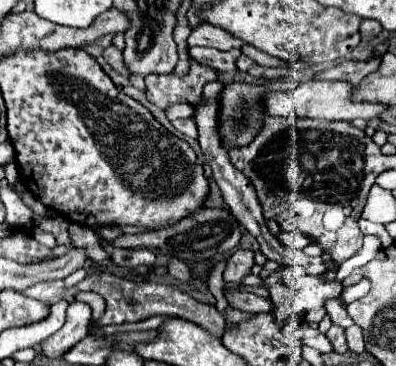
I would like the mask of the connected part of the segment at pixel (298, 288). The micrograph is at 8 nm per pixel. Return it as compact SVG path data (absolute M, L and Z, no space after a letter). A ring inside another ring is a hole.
M283 267L283 281L295 295L295 311L304 321L319 323L325 317L325 301L337 299L341 293L341 283L321 281L307 275L303 267Z

